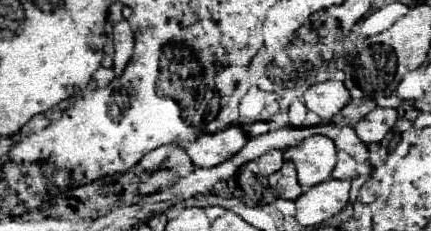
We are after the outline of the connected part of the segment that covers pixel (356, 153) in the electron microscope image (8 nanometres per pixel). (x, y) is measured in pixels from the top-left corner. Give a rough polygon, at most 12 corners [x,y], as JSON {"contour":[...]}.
{"contour":[[339,127],[333,139],[337,151],[347,153],[357,163],[367,159],[355,129]]}

